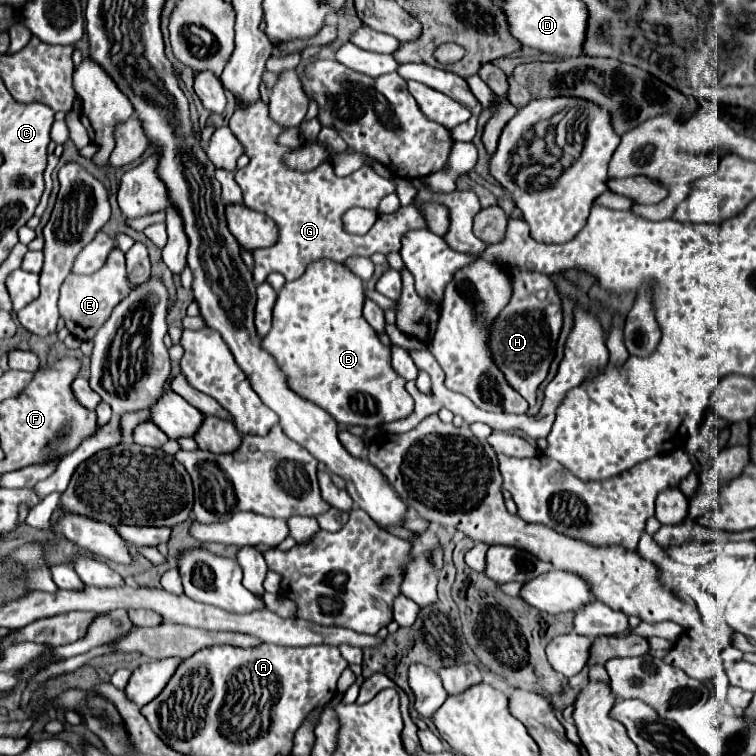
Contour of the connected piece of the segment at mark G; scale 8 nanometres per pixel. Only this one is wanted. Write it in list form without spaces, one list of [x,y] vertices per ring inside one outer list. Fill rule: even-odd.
[[[256,99],[254,103],[236,101],[236,111],[230,119],[230,129],[244,143],[246,155],[250,157],[250,165],[246,169],[236,171],[236,183],[242,187],[244,203],[250,209],[258,209],[268,217],[276,217],[280,227],[278,241],[272,247],[256,249],[254,257],[254,281],[260,285],[274,271],[282,273],[286,281],[298,279],[306,265],[328,257],[334,261],[346,261],[348,257],[372,257],[374,253],[390,255],[400,253],[402,237],[414,229],[426,229],[426,219],[420,213],[418,205],[412,203],[408,207],[398,209],[394,215],[378,213],[376,225],[364,235],[350,235],[342,229],[342,213],[350,207],[368,207],[378,211],[378,203],[384,195],[395,191],[390,179],[378,175],[372,167],[362,167],[348,177],[338,177],[330,161],[320,163],[320,167],[312,171],[296,171],[286,163],[286,155],[296,151],[298,147],[286,147],[278,143],[280,133],[288,131],[288,127],[276,123],[268,115],[268,103]]]

